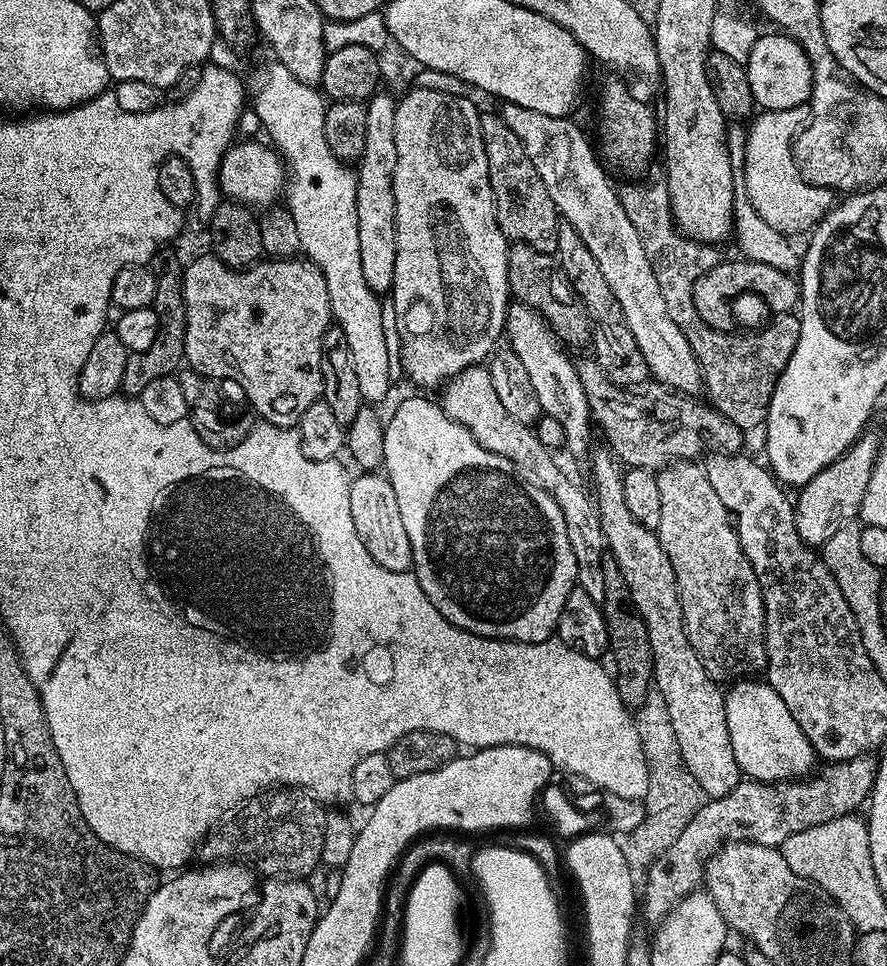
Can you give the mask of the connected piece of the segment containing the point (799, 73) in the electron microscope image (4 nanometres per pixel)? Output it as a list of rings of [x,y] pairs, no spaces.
[[[772,30],[769,36],[757,35],[754,50],[746,65],[750,90],[757,105],[765,112],[790,110],[808,104],[812,98],[812,67],[806,50],[787,34]]]

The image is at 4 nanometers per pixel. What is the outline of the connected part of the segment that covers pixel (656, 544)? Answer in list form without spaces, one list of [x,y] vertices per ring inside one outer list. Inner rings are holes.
[[[611,451],[598,452],[591,457],[590,465],[592,484],[596,487],[594,503],[600,513],[602,534],[606,534],[608,539],[607,551],[614,562],[618,562],[618,570],[622,570],[622,578],[626,578],[626,586],[630,586],[630,598],[634,598],[634,606],[646,622],[646,634],[650,634],[652,647],[654,688],[662,694],[662,698],[666,698],[670,722],[674,722],[674,738],[678,738],[678,750],[682,750],[682,762],[690,774],[694,774],[698,786],[706,790],[708,797],[717,800],[730,794],[730,790],[734,790],[742,779],[734,758],[734,746],[730,746],[724,692],[721,685],[706,674],[702,658],[698,658],[694,646],[690,646],[674,566],[670,566],[670,558],[666,558],[662,542],[653,529],[642,526],[626,508],[622,490],[624,472],[620,461]]]

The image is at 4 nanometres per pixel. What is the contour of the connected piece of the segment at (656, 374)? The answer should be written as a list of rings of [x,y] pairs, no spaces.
[[[501,103],[498,111],[506,126],[518,134],[522,150],[526,150],[530,162],[534,162],[534,170],[538,170],[538,178],[542,178],[542,186],[550,190],[557,213],[582,234],[582,242],[586,242],[590,254],[598,261],[610,290],[614,290],[614,298],[618,298],[618,306],[622,306],[626,326],[630,326],[630,334],[634,334],[634,342],[638,342],[646,358],[651,379],[677,392],[699,393],[704,379],[698,358],[694,358],[690,342],[678,330],[678,322],[670,318],[670,310],[666,310],[666,298],[662,298],[662,286],[658,286],[650,258],[646,258],[646,246],[638,230],[634,230],[634,222],[630,222],[620,201],[617,185],[612,185],[609,169],[602,163],[594,144],[592,149],[587,134],[575,124],[575,119],[567,116],[541,114],[539,110],[506,103]]]

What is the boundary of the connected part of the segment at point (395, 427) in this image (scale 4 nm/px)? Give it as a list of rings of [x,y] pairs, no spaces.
[[[416,395],[420,396],[406,397],[393,410],[392,417],[387,417],[384,426],[384,463],[382,465],[388,481],[394,486],[394,498],[398,498],[398,510],[402,513],[402,526],[406,526],[406,534],[410,538],[412,568],[416,581],[422,586],[426,598],[434,602],[437,610],[451,624],[473,632],[476,636],[489,636],[491,640],[516,640],[519,644],[537,644],[543,640],[553,639],[556,623],[562,614],[562,606],[566,606],[566,598],[570,590],[577,587],[574,550],[570,546],[566,518],[558,502],[554,502],[549,492],[521,475],[501,456],[483,448],[474,438],[474,434],[466,430],[466,426],[454,422],[445,414],[443,407],[437,401],[435,404],[434,401],[424,397],[427,395]]]

